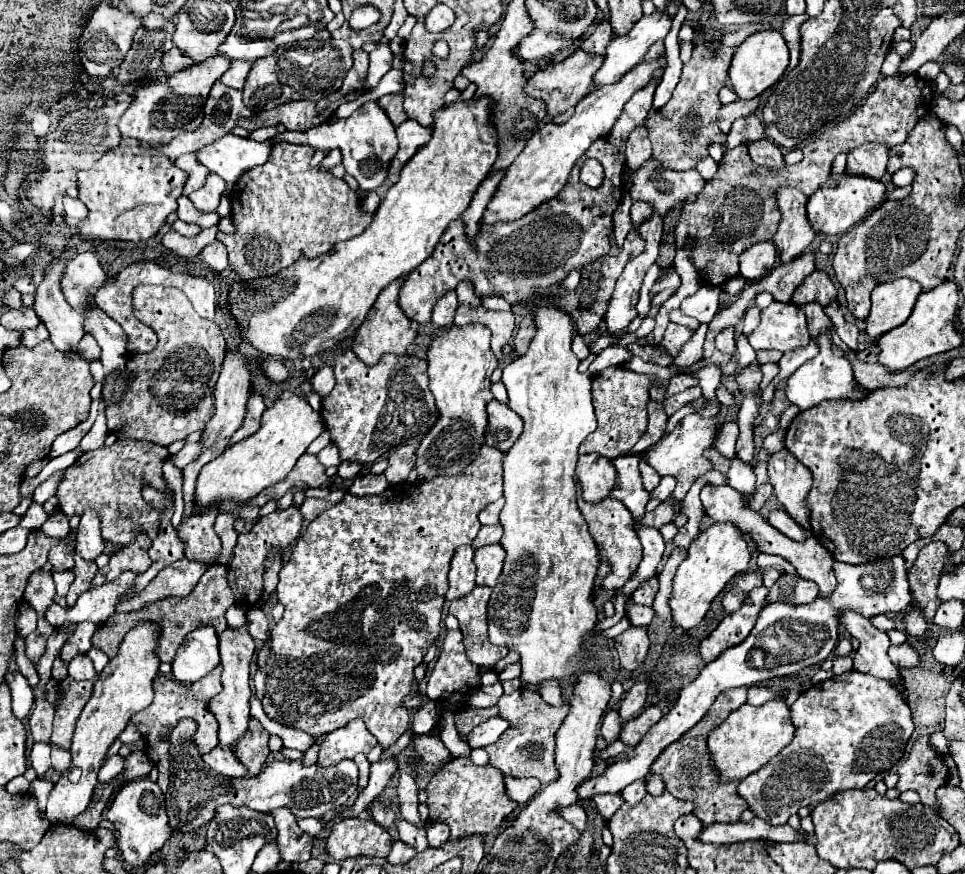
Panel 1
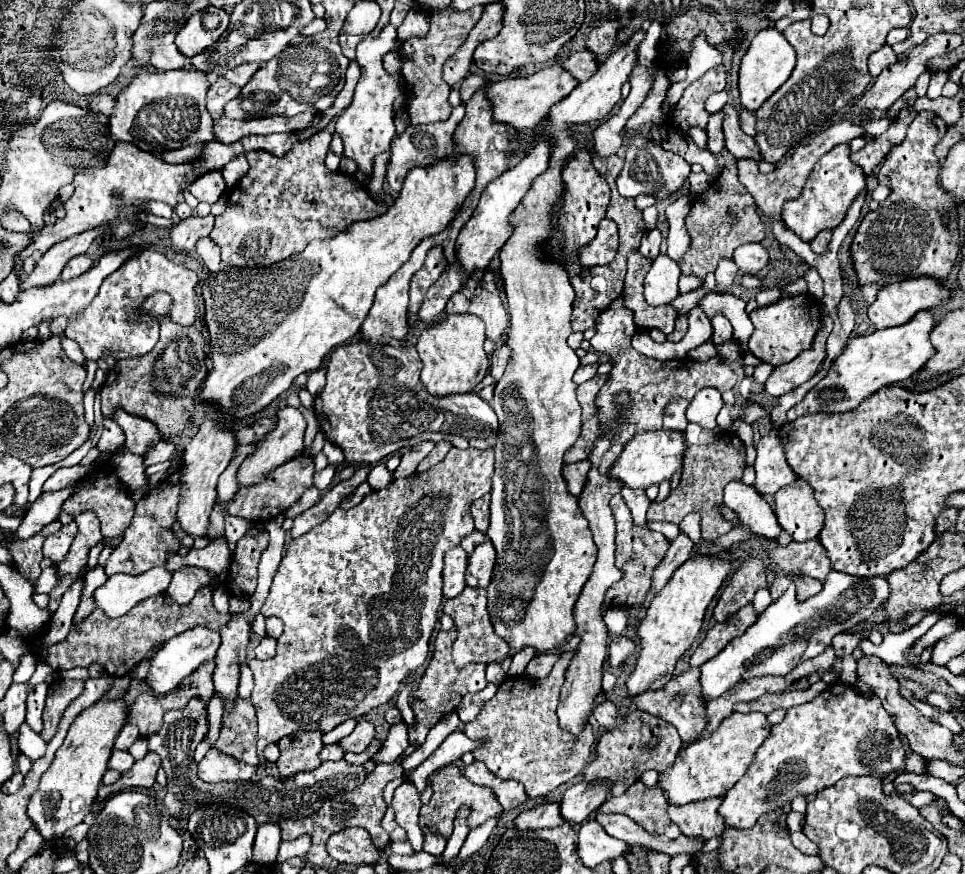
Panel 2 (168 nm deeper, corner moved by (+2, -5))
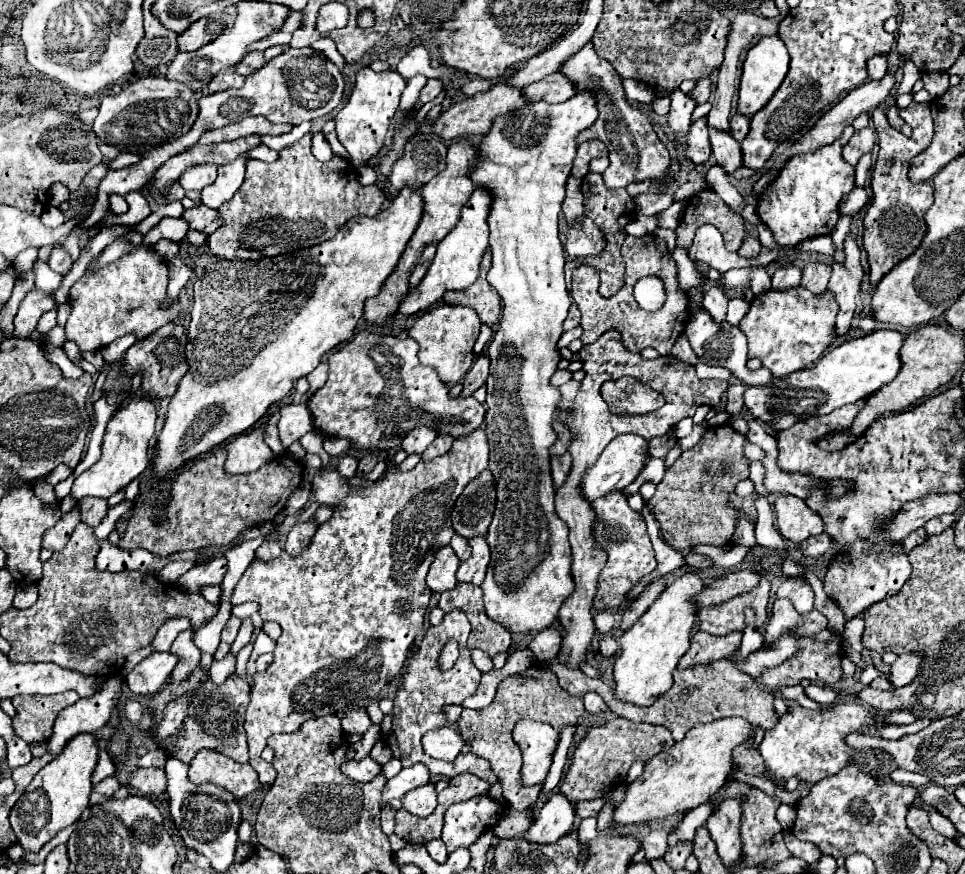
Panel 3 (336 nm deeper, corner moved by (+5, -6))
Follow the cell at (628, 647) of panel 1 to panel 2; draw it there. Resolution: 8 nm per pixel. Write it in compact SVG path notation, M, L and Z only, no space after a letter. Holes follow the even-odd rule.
M617 637L609 645L609 665L619 667L631 653L635 651L635 643L627 637Z

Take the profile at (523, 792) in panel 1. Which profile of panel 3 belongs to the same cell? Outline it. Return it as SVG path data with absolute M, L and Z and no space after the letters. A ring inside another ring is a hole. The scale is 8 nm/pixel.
M448 612L444 616L444 622L440 626L430 626L420 648L416 650L416 654L410 658L408 662L408 670L402 678L402 688L398 690L398 696L394 700L394 708L390 714L384 716L382 720L382 740L392 748L394 756L400 758L402 766L412 766L416 762L424 762L430 766L430 774L442 774L442 776L448 776L448 778L454 778L458 774L464 774L464 772L470 772L470 774L476 774L478 778L490 782L490 784L496 784L498 778L492 774L490 770L490 764L488 760L484 758L478 758L474 754L462 754L458 756L458 760L454 762L442 762L442 760L434 760L434 758L428 758L424 752L422 752L422 746L418 742L418 738L424 736L424 732L428 730L434 730L438 726L444 726L448 724L446 722L446 716L444 716L444 706L450 706L450 704L462 704L468 696L472 696L478 686L480 686L480 670L474 666L472 658L470 658L470 650L464 646L466 644L466 638L470 634L470 622L468 618L464 616L464 612ZM454 638L458 640L460 644L460 656L454 664L454 668L450 670L440 670L438 666L438 658L440 658L440 652L444 648L444 644Z

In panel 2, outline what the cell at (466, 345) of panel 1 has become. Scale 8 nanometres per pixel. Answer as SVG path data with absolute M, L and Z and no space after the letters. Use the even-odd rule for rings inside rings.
M445 315L441 321L427 327L419 341L417 351L423 361L421 381L431 395L467 393L489 373L489 357L483 351L485 327L477 315Z

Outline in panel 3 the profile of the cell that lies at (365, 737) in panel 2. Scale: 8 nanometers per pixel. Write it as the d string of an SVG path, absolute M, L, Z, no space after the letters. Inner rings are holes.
M356 708L352 712L346 712L344 718L342 718L342 728L346 734L366 734L368 728L370 728L370 716L366 710L362 708Z

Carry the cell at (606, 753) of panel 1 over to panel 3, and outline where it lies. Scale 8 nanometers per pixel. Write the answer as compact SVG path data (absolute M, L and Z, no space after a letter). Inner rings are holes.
M532 664L528 670L502 680L498 684L496 698L492 700L490 706L482 708L482 710L464 710L462 716L458 718L456 726L458 726L458 732L464 738L464 742L470 746L472 754L486 758L492 764L492 772L498 776L508 804L514 810L524 810L524 808L530 808L538 800L544 782L540 782L536 786L522 784L522 774L520 774L522 772L522 752L520 752L520 746L512 738L512 730L514 730L516 722L522 718L540 720L540 722L554 726L554 730L562 732L566 726L576 728L578 718L582 714L584 714L582 698L570 696L558 684L558 678L548 668L540 668L538 664Z

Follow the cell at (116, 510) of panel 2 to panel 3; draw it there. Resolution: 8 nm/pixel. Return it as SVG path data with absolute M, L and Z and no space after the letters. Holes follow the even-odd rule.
M82 498L78 500L78 506L80 506L82 522L86 522L92 528L96 528L108 514L108 504L102 498Z

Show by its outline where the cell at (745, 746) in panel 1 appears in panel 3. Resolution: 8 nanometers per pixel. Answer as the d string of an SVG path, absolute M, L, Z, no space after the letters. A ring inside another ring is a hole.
M720 718L712 724L694 726L682 742L676 742L672 748L656 754L646 764L640 780L628 786L622 804L616 806L614 822L620 826L654 822L670 814L688 812L708 802L734 772L734 748L748 742L752 732L752 724L744 718Z

